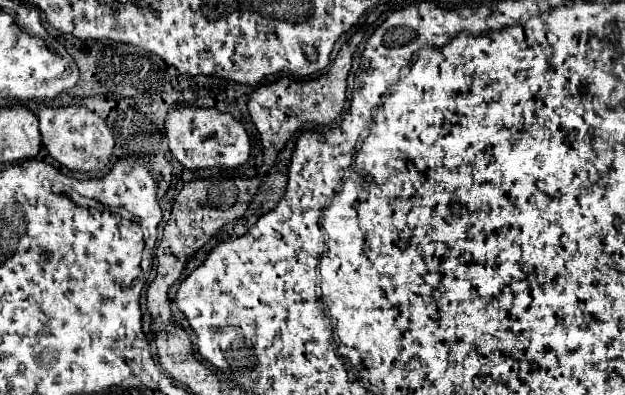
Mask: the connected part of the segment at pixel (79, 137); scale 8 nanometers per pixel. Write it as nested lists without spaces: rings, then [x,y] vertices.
[[[40,105],[38,119],[40,119],[42,143],[58,163],[66,165],[72,171],[82,171],[82,173],[100,171],[110,163],[114,137],[110,129],[106,127],[104,119],[92,113],[90,109],[80,107],[80,105],[68,105],[68,107]]]

